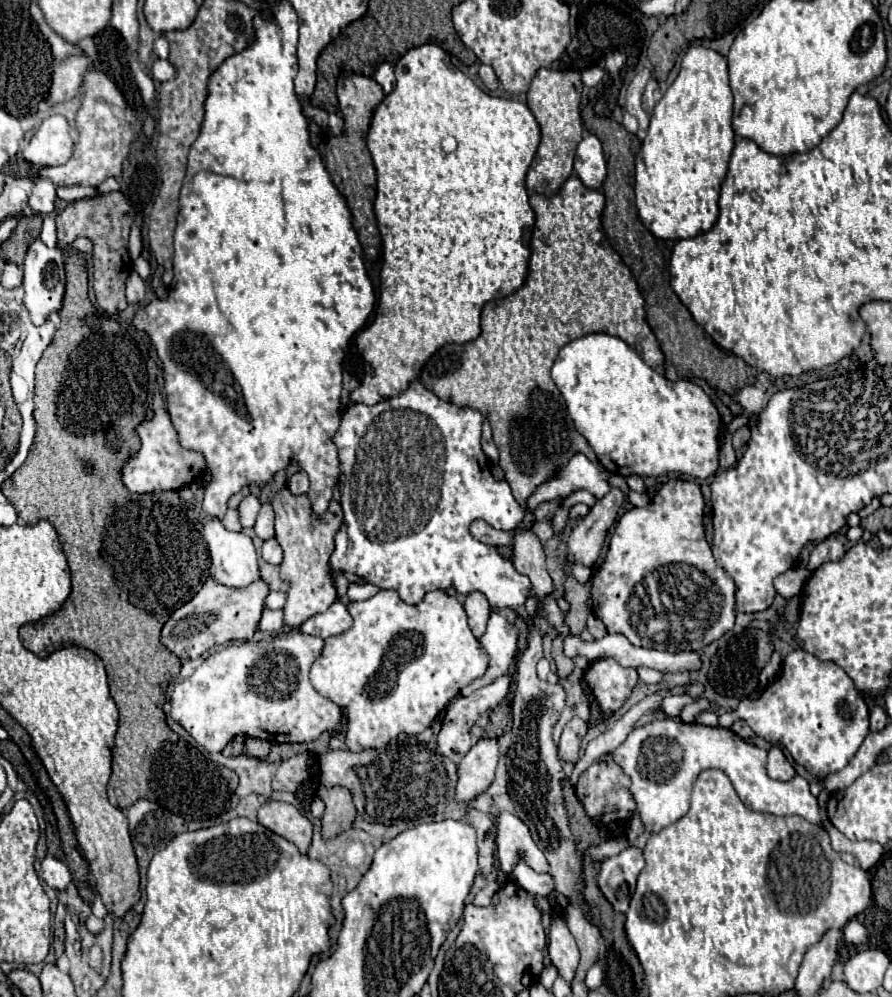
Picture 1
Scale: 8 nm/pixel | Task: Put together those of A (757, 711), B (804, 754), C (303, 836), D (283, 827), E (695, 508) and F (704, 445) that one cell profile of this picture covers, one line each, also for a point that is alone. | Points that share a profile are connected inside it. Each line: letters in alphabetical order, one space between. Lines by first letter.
A B
C D
E
F

